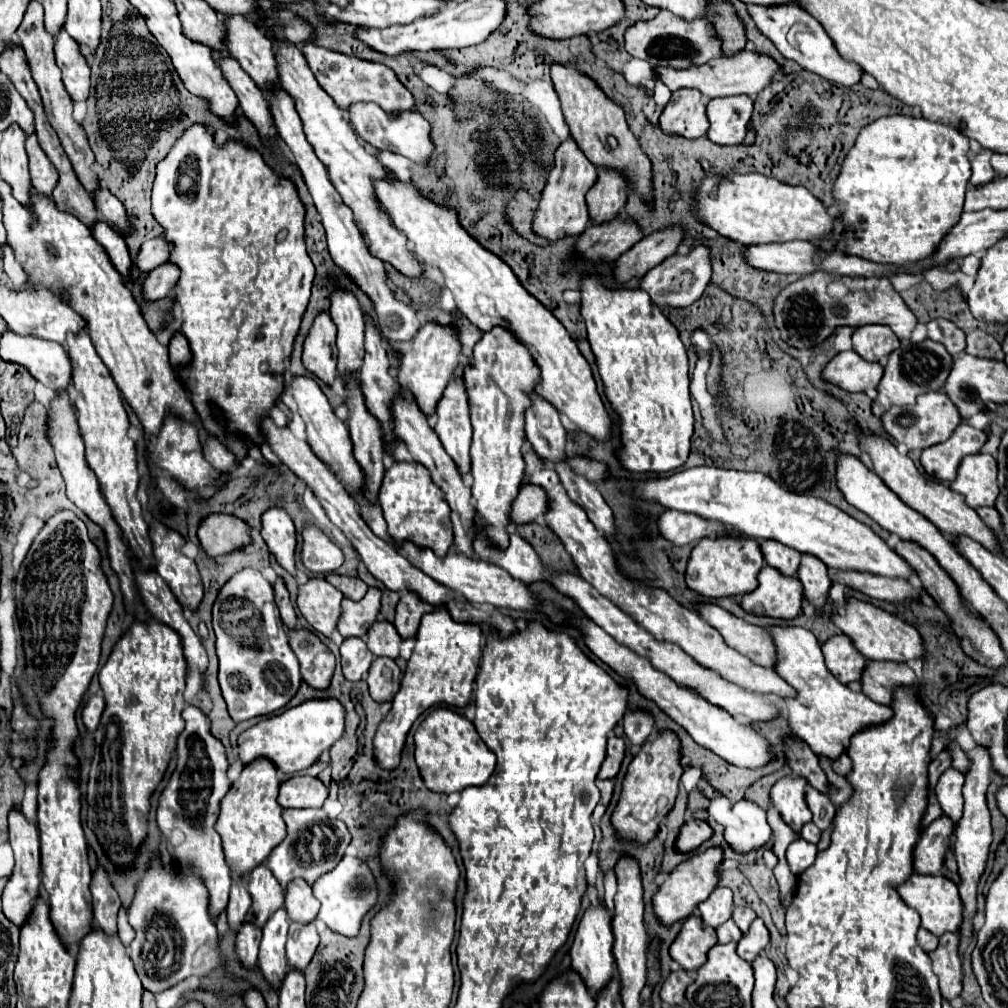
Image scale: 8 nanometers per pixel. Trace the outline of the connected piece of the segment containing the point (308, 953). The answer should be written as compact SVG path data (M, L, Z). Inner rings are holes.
M292 923L288 931L288 943L286 943L286 957L290 969L304 971L306 965L312 961L318 947L318 931L314 923L302 925Z

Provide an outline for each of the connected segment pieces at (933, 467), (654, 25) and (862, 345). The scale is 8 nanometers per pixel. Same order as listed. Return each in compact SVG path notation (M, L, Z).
M960 423L948 441L924 449L920 455L920 463L930 477L954 481L962 457L978 453L984 443L986 443L984 431L974 429L968 423Z
M660 11L656 19L650 21L638 21L632 27L626 29L626 51L632 57L644 59L650 65L666 65L674 69L686 69L692 63L708 63L710 59L722 57L720 39L710 29L710 21L706 17L696 17L694 21L686 21L684 17L678 17L670 11Z
M866 325L852 333L852 345L862 359L886 363L888 355L900 347L900 341L884 325Z

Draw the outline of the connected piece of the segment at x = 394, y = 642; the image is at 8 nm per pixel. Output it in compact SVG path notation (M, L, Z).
M386 619L374 621L374 625L370 627L368 637L366 637L366 645L368 645L368 649L372 651L374 657L398 659L400 643L402 643L402 637L394 629L394 625L388 623Z

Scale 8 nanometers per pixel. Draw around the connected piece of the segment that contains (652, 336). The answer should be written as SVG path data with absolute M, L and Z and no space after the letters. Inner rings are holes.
M598 277L582 279L582 317L588 329L588 343L596 357L598 373L604 383L604 395L618 415L620 447L616 457L630 473L668 473L686 463L692 437L692 405L690 405L690 377L686 349L678 337L676 327L652 305L646 291L640 289L606 289Z

